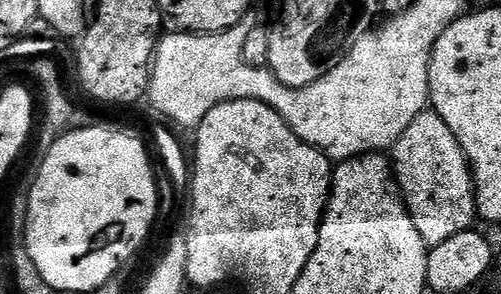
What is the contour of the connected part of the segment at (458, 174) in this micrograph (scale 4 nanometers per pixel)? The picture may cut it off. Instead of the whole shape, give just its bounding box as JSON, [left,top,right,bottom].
[392,110,476,246]

